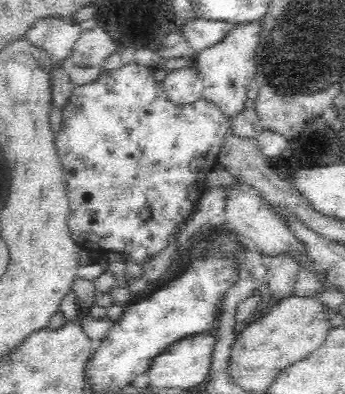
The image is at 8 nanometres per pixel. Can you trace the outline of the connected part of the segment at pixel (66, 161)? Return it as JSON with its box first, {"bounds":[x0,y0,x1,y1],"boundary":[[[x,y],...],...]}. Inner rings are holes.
{"bounds":[54,62,229,265],"boundary":[[[134,62],[129,65],[122,65],[117,69],[101,70],[95,80],[84,85],[74,85],[71,94],[61,108],[61,128],[54,133],[54,147],[64,172],[69,205],[67,227],[75,245],[90,251],[94,255],[98,253],[105,255],[108,253],[115,254],[119,258],[119,262],[123,262],[125,265],[143,265],[145,262],[155,258],[161,250],[168,247],[169,238],[174,234],[179,223],[193,210],[193,206],[197,204],[203,189],[207,187],[205,178],[209,176],[209,172],[217,167],[217,151],[229,127],[229,120],[220,114],[219,110],[214,108],[212,104],[202,98],[196,100],[193,104],[187,103],[186,105],[171,102],[162,89],[161,83],[155,81],[153,68],[139,66]],[[144,206],[150,208],[151,215],[149,220],[141,221],[139,219],[139,211]]]}

